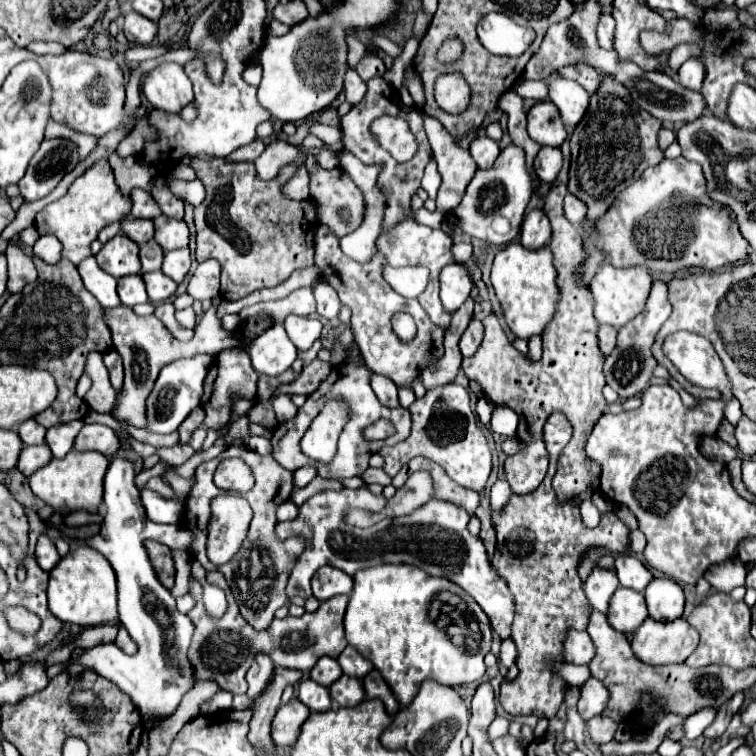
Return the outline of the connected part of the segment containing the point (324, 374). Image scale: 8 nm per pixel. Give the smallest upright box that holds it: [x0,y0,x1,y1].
[288,358,330,394]

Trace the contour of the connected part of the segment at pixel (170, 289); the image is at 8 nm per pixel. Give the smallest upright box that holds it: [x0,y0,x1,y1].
[142,270,176,304]

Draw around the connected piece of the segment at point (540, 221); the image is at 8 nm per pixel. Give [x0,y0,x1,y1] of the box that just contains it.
[520,208,550,248]

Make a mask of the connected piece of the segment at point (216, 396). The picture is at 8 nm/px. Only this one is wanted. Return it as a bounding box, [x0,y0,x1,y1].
[202,348,259,430]

